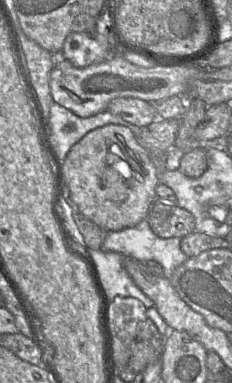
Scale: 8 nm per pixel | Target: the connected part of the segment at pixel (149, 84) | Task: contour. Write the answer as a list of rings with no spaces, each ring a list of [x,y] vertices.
[[[60,52],[58,62],[53,66],[49,75],[50,92],[57,104],[67,108],[79,117],[90,117],[107,109],[109,102],[115,98],[138,98],[147,102],[160,100],[172,96],[186,96],[188,86],[195,79],[206,78],[205,67],[180,65],[143,67],[131,63],[123,57],[123,54],[111,52],[111,56],[102,62],[78,68],[70,61],[63,58]]]

